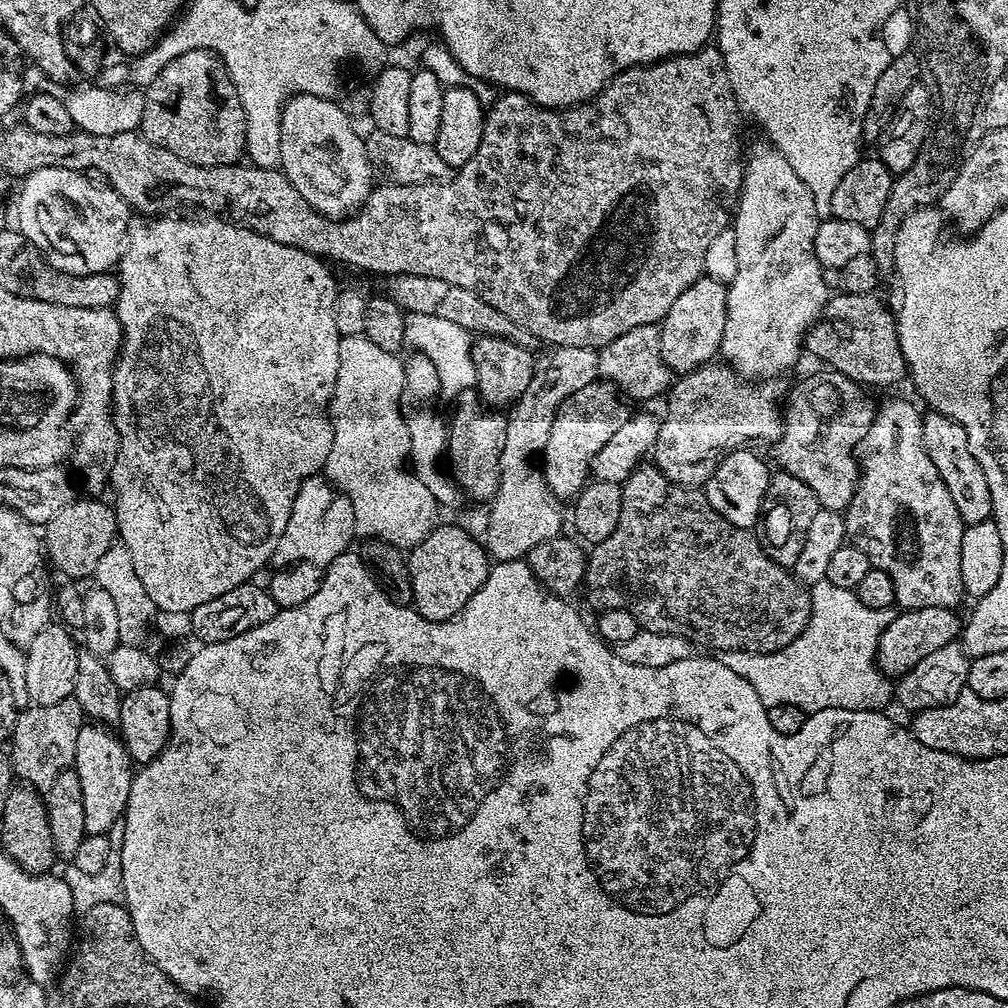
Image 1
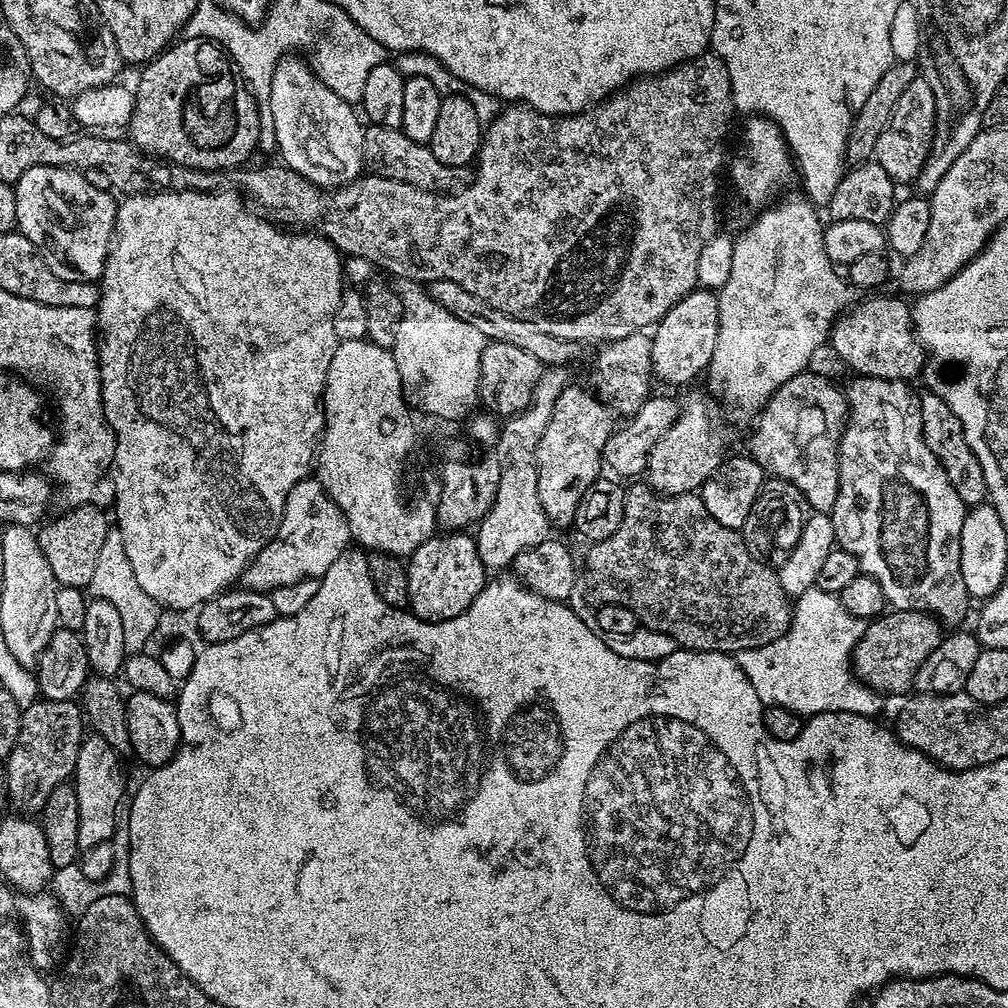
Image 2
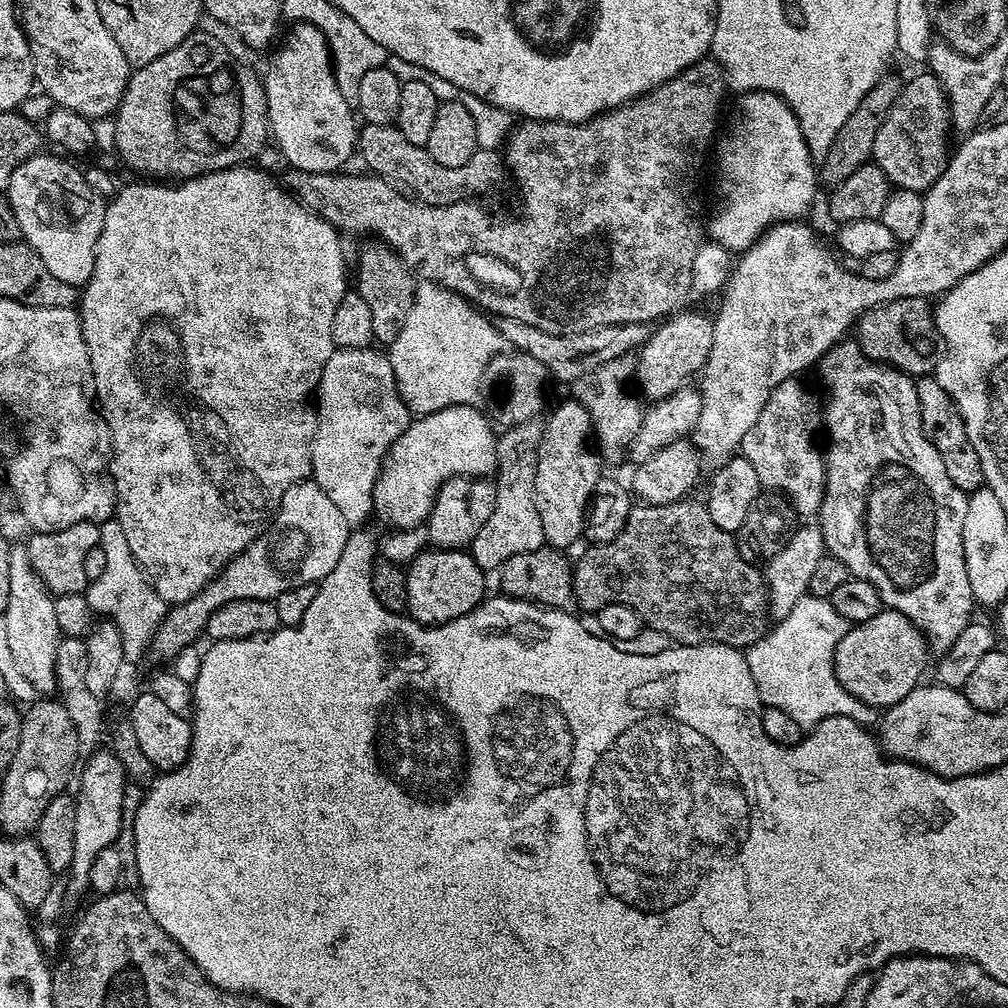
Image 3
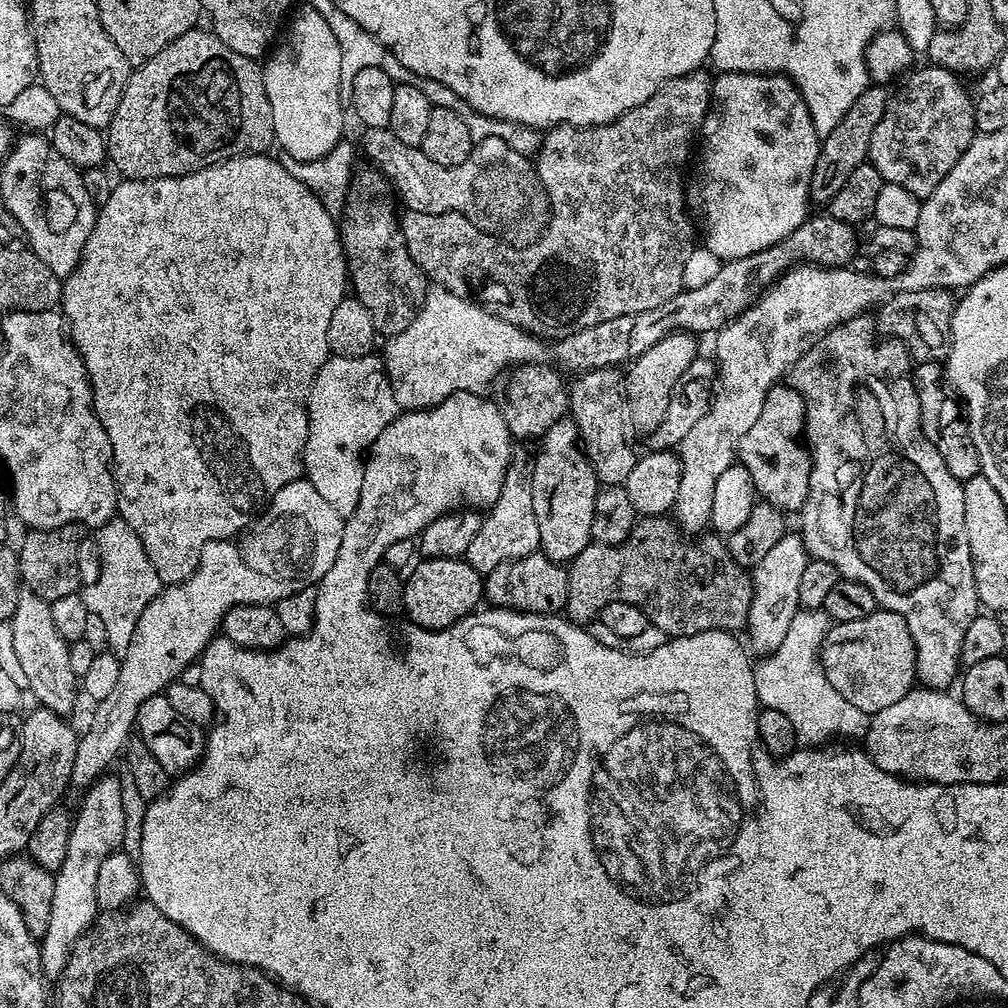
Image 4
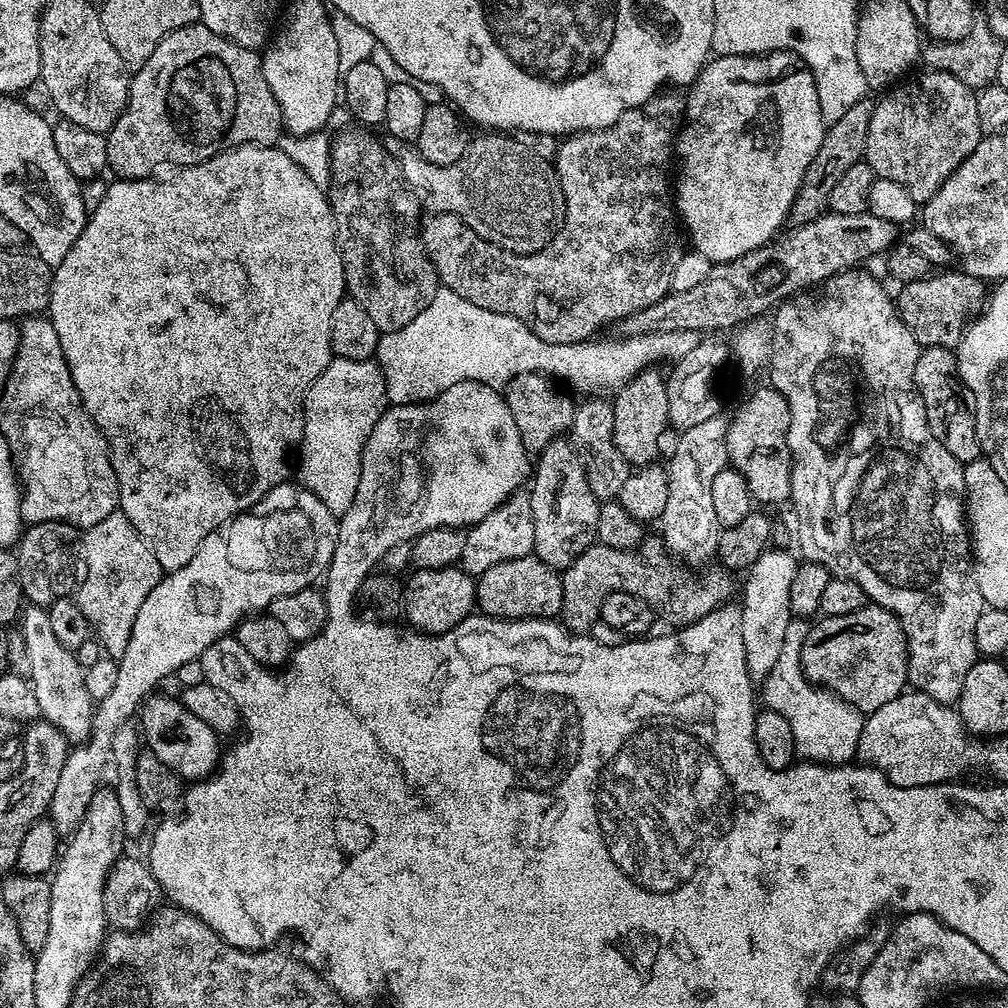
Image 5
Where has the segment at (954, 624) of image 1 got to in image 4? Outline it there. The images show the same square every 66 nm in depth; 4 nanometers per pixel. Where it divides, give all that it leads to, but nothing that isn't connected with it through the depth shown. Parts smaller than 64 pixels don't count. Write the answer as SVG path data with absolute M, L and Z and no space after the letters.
M883 610L866 618L858 618L858 622L833 623L828 629L824 645L820 647L820 665L824 668L826 678L830 678L830 686L834 686L834 690L838 690L846 702L869 714L886 710L886 706L898 702L898 698L912 691L917 683L916 647L914 638L910 638L910 626L906 626L906 618L902 618L902 614Z

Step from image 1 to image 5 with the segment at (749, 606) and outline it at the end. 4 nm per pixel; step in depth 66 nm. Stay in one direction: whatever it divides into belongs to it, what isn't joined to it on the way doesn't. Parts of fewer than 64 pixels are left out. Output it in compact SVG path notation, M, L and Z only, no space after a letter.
M599 542L591 544L572 565L563 569L562 610L559 619L565 628L573 634L588 634L600 623L602 602L610 598L610 594L629 592L642 602L651 606L653 613L660 616L668 626L687 626L697 624L704 616L713 612L721 604L731 601L732 580L725 569L719 566L709 567L697 578L691 567L685 566L667 551L660 553L651 560L648 556L636 556L635 551L614 550Z

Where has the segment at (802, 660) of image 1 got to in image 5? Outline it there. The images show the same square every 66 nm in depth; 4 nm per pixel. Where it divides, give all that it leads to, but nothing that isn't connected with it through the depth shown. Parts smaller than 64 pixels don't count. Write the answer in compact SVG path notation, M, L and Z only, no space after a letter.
M794 618L790 622L786 630L786 642L782 642L782 654L778 654L774 670L770 670L768 677L762 681L763 703L790 722L790 730L794 730L797 757L814 764L846 764L856 756L865 717L854 705L839 700L831 692L810 683L804 676L800 655L809 627L809 621L804 618Z

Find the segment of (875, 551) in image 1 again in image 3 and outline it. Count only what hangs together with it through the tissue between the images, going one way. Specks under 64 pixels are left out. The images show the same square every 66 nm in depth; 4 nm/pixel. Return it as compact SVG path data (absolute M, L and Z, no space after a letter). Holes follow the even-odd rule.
M852 338L835 344L818 361L819 368L820 380L824 383L823 395L826 397L822 404L822 428L826 436L828 432L828 448L826 444L826 486L818 513L818 527L827 555L838 558L838 562L842 562L851 575L870 582L870 586L882 594L882 602L891 611L901 612L910 618L910 622L914 622L914 626L918 626L928 640L928 647L933 653L946 653L974 616L974 601L962 546L962 522L966 522L969 493L950 482L942 454L938 454L938 450L934 450L926 438L913 377L899 372L891 364L870 359ZM886 488L892 488L892 542L876 544L876 548L880 548L876 550L876 560L864 560L868 556L862 536L864 520L868 518L864 512L870 508L868 500L876 504L878 492L888 494Z

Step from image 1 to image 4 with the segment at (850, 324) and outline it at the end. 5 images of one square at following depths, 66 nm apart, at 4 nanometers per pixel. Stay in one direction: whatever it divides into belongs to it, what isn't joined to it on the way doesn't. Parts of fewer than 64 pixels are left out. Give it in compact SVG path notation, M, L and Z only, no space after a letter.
M946 288L892 292L888 299L879 305L874 323L881 337L901 342L910 341L911 351L917 357L920 355L920 358L924 358L929 354L936 354L932 352L943 353L946 345L951 341L952 315L956 309L956 302L957 297Z

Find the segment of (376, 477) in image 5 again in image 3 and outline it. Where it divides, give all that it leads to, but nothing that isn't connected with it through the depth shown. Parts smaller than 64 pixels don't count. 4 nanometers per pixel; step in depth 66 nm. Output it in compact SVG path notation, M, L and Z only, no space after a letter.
M456 404L454 407L417 417L409 423L407 430L391 444L375 482L372 503L377 518L379 516L380 519L389 521L392 524L390 526L398 530L421 527L432 512L433 502L445 481L454 476L484 478L495 471L498 438L488 422L489 417L486 414L485 417L478 409L475 405Z

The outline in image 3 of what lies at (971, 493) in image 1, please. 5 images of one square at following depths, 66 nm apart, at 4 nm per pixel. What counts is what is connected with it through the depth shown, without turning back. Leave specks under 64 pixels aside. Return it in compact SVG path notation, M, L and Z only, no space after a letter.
M935 375L922 376L916 380L916 389L926 438L934 446L934 450L942 454L942 462L946 465L946 474L950 474L950 482L954 482L954 486L958 486L963 492L971 494L984 484L982 462L974 450L974 442L970 442L970 434L966 434L964 419L952 400L952 395L940 385Z

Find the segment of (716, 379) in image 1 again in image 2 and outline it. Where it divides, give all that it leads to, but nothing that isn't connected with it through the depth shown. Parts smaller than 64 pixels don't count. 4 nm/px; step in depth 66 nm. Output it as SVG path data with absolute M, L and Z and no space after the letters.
M692 392L688 401L683 401L680 417L666 434L662 434L662 438L658 438L654 450L650 450L648 455L646 483L663 496L677 496L703 488L704 483L716 473L716 467L725 459L724 428L716 417L717 401L701 392Z

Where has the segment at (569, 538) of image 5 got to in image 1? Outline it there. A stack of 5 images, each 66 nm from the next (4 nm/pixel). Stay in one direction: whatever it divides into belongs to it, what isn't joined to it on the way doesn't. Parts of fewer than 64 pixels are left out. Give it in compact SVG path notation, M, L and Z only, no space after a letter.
M597 378L590 386L570 394L557 410L550 426L550 438L542 453L544 481L557 501L571 501L590 480L590 469L594 454L610 442L610 437L625 424L630 415L629 401L619 388L603 378Z

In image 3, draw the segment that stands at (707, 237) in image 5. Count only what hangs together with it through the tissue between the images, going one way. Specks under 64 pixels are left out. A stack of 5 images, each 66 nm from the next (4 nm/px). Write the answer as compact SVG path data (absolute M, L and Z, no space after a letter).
M746 92L739 99L737 116L728 128L728 136L721 135L714 148L716 168L720 171L720 205L713 216L711 213L706 224L711 243L720 244L733 254L740 254L751 248L776 224L796 222L804 218L816 200L816 188L818 189L817 165L806 146L800 123L786 101L772 92Z

